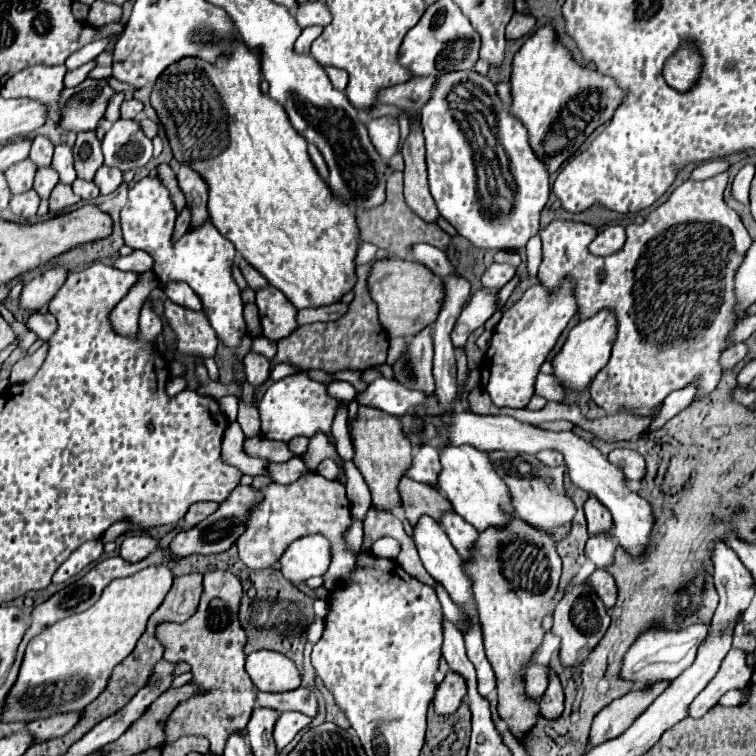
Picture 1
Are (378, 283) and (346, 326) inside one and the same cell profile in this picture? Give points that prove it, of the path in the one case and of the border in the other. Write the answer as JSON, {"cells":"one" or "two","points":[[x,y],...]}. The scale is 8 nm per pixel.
{"cells":"two","points":[[371,269],[371,274],[368,278],[370,296],[377,304],[379,319],[382,326],[388,331],[389,339]]}

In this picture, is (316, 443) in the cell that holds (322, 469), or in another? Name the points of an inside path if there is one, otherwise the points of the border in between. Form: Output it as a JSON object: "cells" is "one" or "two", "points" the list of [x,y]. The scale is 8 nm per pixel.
{"cells":"two","points":[[315,473],[318,465],[323,460],[332,459],[336,462],[336,464],[339,467],[339,477],[337,481]]}

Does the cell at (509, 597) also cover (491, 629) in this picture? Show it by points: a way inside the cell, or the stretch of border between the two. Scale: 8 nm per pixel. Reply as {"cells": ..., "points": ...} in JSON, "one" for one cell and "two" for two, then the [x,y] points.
{"cells":"one","points":[[498,614]]}

